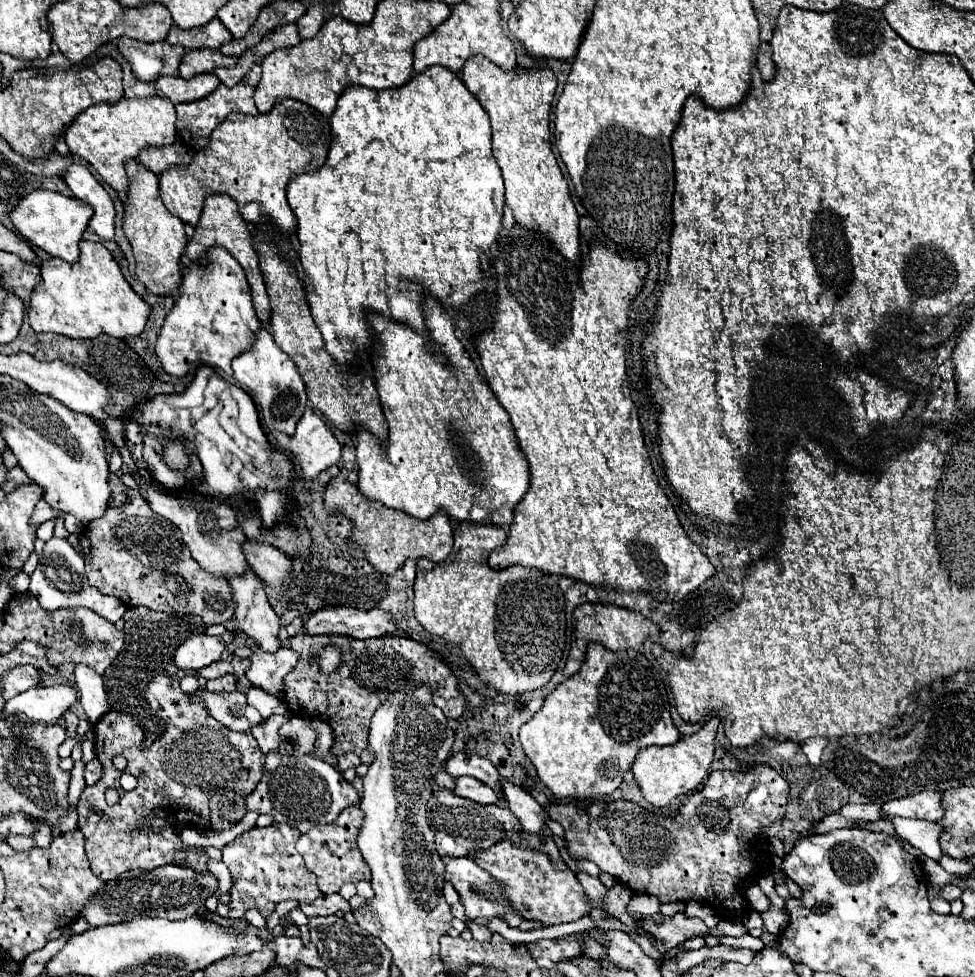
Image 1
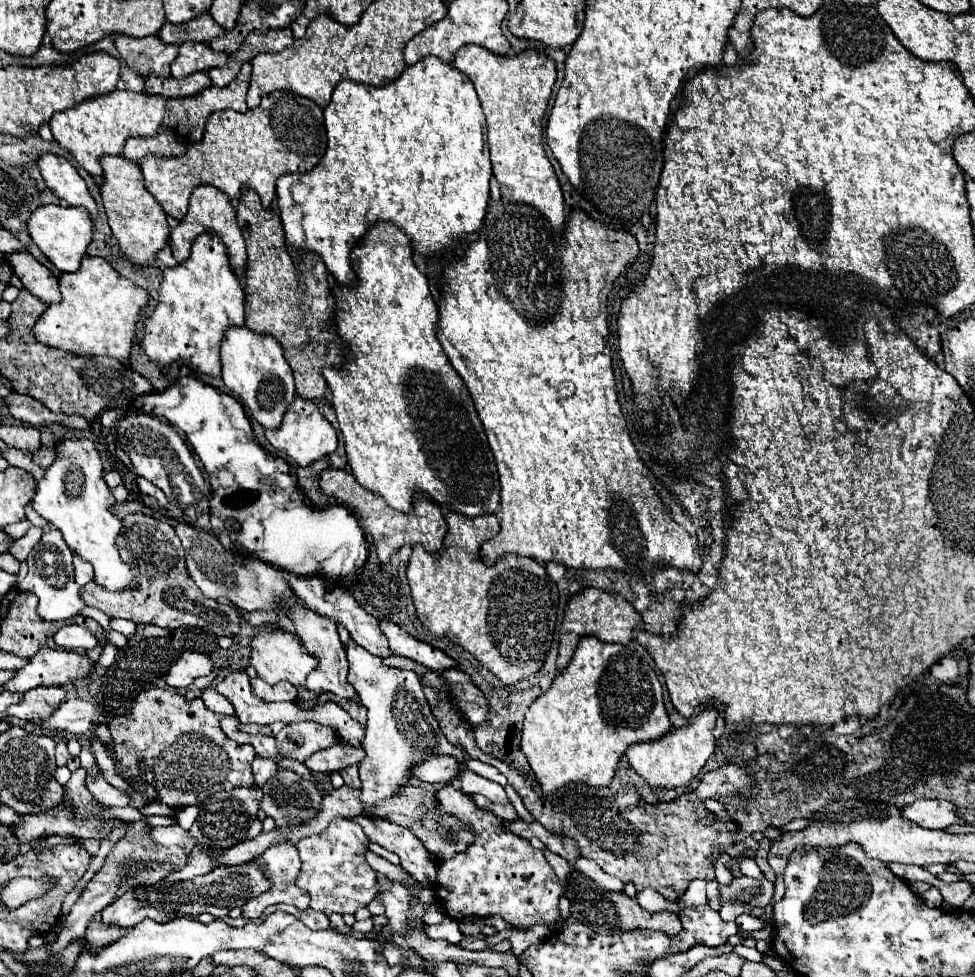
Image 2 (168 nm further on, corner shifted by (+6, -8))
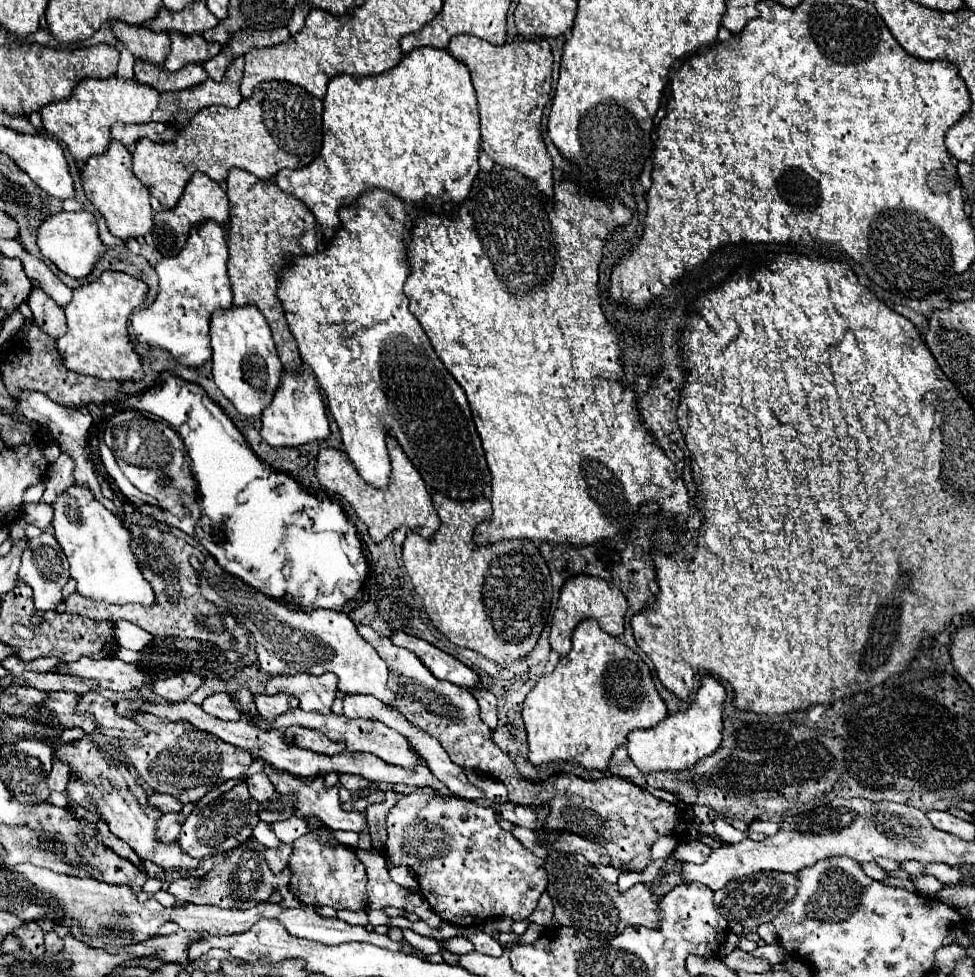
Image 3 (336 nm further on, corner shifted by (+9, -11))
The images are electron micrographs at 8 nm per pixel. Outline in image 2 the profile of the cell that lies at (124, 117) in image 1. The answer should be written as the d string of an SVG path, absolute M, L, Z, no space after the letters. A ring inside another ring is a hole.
M114 89L106 95L86 99L84 103L74 105L72 109L54 113L50 119L50 129L54 139L64 149L68 149L76 157L76 161L100 183L102 179L100 157L122 155L124 141L128 137L156 135L162 125L162 117L164 117L164 97Z

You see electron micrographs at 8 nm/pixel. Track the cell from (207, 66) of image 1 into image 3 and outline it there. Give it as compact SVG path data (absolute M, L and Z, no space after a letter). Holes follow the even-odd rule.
M169 34L171 38L171 54L165 60L165 70L177 72L179 68L195 62L203 64L215 57L220 51L219 44L203 42L199 34L185 36L185 34Z

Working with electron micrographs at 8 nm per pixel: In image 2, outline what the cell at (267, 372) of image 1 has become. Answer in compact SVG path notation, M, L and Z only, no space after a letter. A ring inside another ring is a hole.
M246 325L228 327L220 345L220 361L226 389L242 401L242 405L264 429L280 427L286 407L292 405L296 391L292 369L284 359L278 339L266 333L254 333Z

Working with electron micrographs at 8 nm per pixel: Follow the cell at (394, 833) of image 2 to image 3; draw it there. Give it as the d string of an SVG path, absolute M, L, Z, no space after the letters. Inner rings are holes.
M257 758L263 762L263 772L269 776L269 780L275 784L275 790L279 794L295 794L295 808L301 816L317 816L325 826L329 826L331 830L351 830L351 832L363 832L369 828L369 822L367 822L367 816L361 814L361 812L343 812L341 810L341 802L339 802L339 788L337 786L331 786L331 788L325 788L325 780L323 776L315 776L313 780L301 780L299 776L295 774L287 774L287 772L281 772L277 768L273 768L267 760L263 758Z

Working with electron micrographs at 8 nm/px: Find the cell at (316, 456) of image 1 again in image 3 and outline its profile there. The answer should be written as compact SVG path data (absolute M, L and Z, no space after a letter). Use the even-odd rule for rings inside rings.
M303 368L299 376L291 376L287 372L281 374L281 388L277 390L275 400L267 406L267 410L263 410L261 424L261 436L271 448L295 448L315 440L325 440L331 434L323 398L309 368Z

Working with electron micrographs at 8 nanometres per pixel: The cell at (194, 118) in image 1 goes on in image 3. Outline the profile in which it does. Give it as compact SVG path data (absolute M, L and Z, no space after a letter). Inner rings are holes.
M239 56L239 58L235 58L235 62L231 62L231 66L227 68L227 74L225 74L225 78L223 78L221 82L215 82L215 80L207 78L203 84L193 86L193 88L189 88L189 90L163 92L163 94L161 94L161 100L159 100L159 108L157 108L155 114L153 114L153 122L163 122L163 124L167 124L167 126L173 126L175 130L183 130L183 128L191 122L191 118L193 118L199 110L203 110L203 108L207 108L207 106L213 106L213 104L221 104L221 106L227 106L227 108L239 106L239 102L243 100L243 96L241 96L241 92L239 92L241 78L243 78L243 66L245 66L243 56Z

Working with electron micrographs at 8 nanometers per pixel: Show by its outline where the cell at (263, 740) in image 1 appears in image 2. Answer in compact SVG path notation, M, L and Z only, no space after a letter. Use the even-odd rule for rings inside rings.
M254 759L252 763L252 773L254 773L254 785L264 787L268 783L268 779L272 779L276 775L278 767L272 759Z

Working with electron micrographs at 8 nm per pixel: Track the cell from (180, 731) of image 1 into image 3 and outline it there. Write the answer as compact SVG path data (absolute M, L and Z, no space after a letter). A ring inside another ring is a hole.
M143 698L121 700L115 704L115 710L119 716L127 716L133 722L137 722L143 730L147 730L145 738L121 740L121 750L127 754L137 774L155 792L169 794L177 798L181 804L189 804L203 798L213 788L219 788L227 780L245 776L247 768L253 762L253 754L249 754L249 750L227 746L227 742L219 742L219 738L215 738L213 734L195 730L189 722L165 722L163 718L143 712L143 704Z

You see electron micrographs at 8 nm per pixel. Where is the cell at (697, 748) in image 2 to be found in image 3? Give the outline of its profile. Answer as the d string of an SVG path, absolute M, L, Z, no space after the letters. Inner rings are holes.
M703 676L701 688L697 690L695 700L689 704L685 712L671 714L655 728L635 730L627 736L627 750L633 764L643 774L691 770L699 760L711 756L721 744L723 702L725 702L725 688L713 676Z

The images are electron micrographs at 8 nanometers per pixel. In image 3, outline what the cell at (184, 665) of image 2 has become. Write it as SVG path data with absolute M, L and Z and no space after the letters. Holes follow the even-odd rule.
M179 672L179 674L173 674L165 680L157 680L153 684L153 692L157 696L161 696L163 700L179 702L179 700L187 700L187 696L193 694L201 684L203 684L203 678L199 674Z

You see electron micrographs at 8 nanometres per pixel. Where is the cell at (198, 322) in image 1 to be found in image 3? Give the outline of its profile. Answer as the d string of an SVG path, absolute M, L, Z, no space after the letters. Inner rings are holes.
M211 220L195 226L179 256L165 258L155 266L159 276L159 294L151 306L141 308L131 316L135 338L149 346L171 352L179 364L189 368L199 368L209 362L211 314L215 310L229 310L233 306L227 260L229 250L223 226Z

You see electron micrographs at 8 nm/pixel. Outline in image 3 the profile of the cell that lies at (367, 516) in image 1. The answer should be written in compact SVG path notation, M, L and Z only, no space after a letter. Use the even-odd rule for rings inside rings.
M393 438L387 440L387 446L389 446L389 456L391 456L391 468L393 468L393 476L391 476L387 490L377 490L369 486L367 482L363 482L355 466L351 466L351 460L347 458L347 454L341 450L333 450L333 448L319 450L315 474L325 490L337 494L341 502L349 504L355 510L355 514L367 524L369 536L373 538L375 544L383 542L389 534L393 534L399 528L417 532L423 538L431 538L439 530L441 520L433 508L425 482L421 480L419 472L413 468L413 464L409 462L405 452L399 448L399 444Z

